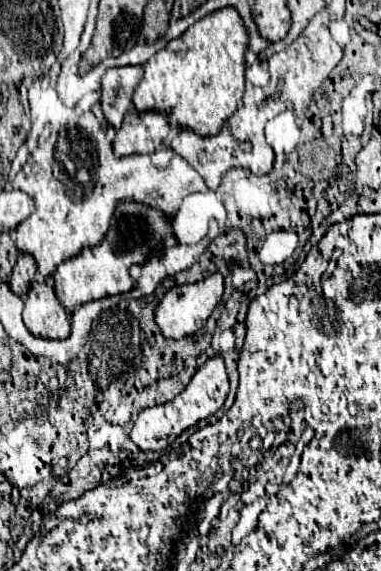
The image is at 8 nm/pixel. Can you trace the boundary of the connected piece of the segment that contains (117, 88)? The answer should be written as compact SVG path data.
M122 66L106 70L102 76L102 110L108 124L116 130L120 128L124 114L132 108L132 94L142 74L142 66Z

